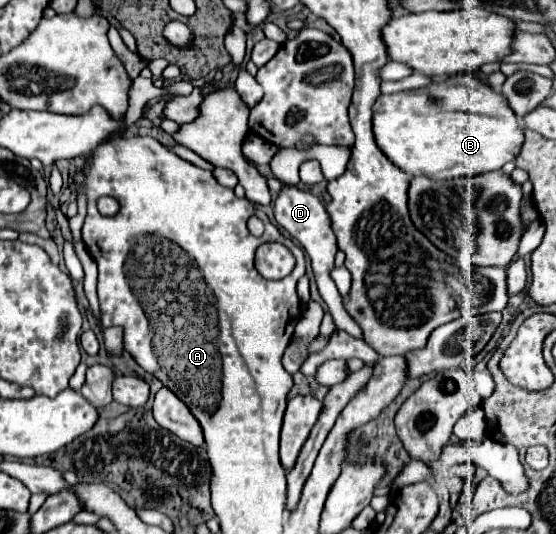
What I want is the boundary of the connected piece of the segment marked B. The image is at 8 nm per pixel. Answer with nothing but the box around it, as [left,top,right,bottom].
[374,73,524,179]

